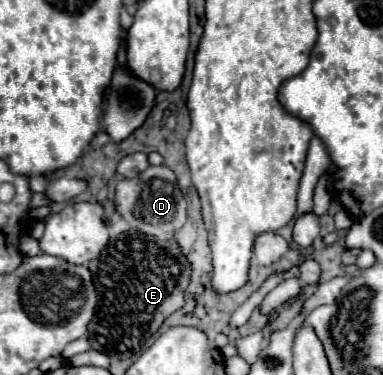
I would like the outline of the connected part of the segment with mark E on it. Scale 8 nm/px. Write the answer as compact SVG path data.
M133 229L113 235L101 255L89 263L89 271L99 299L89 323L89 343L93 351L117 359L137 355L163 319L183 307L183 293L191 275L191 267L187 267L175 241L157 241Z

